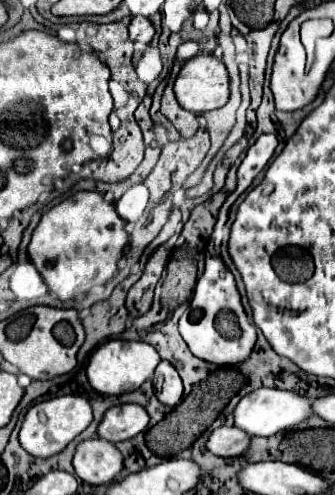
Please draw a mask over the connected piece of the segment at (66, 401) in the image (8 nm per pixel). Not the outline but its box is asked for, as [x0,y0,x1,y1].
[19,396,91,458]

